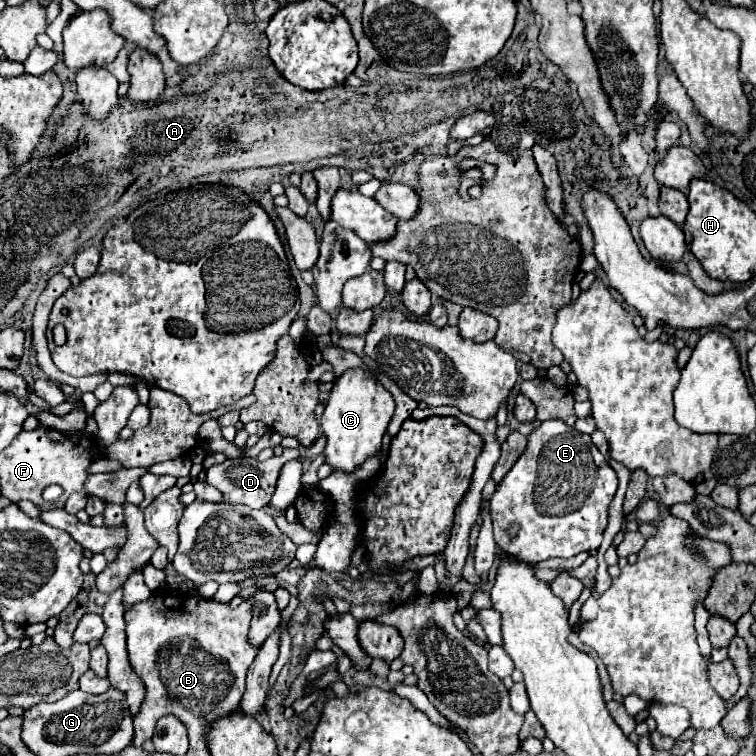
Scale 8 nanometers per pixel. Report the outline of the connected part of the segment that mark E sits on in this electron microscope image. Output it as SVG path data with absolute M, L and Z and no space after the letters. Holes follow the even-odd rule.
M548 419L530 433L524 455L490 497L496 545L500 551L528 563L550 557L568 559L582 551L596 551L608 525L608 507L616 487L616 473L590 435L568 427L562 419ZM512 523L520 525L516 539L506 535Z

